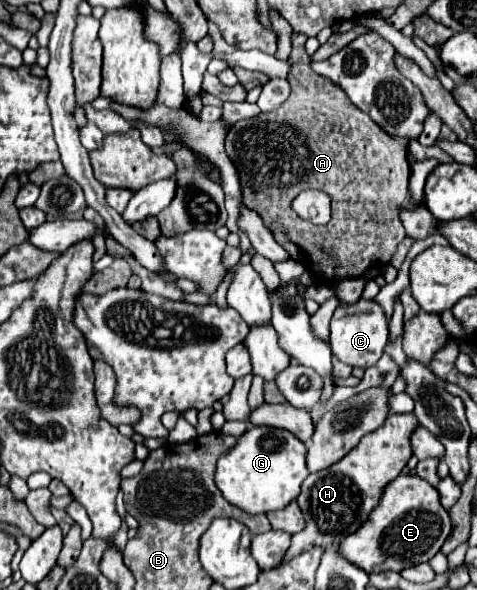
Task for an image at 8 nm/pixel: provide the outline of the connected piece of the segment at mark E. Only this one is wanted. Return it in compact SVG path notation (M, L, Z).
M400 475L384 487L380 505L372 509L368 521L340 543L340 553L366 573L402 571L430 561L452 531L448 511L440 503L436 487L418 475Z

